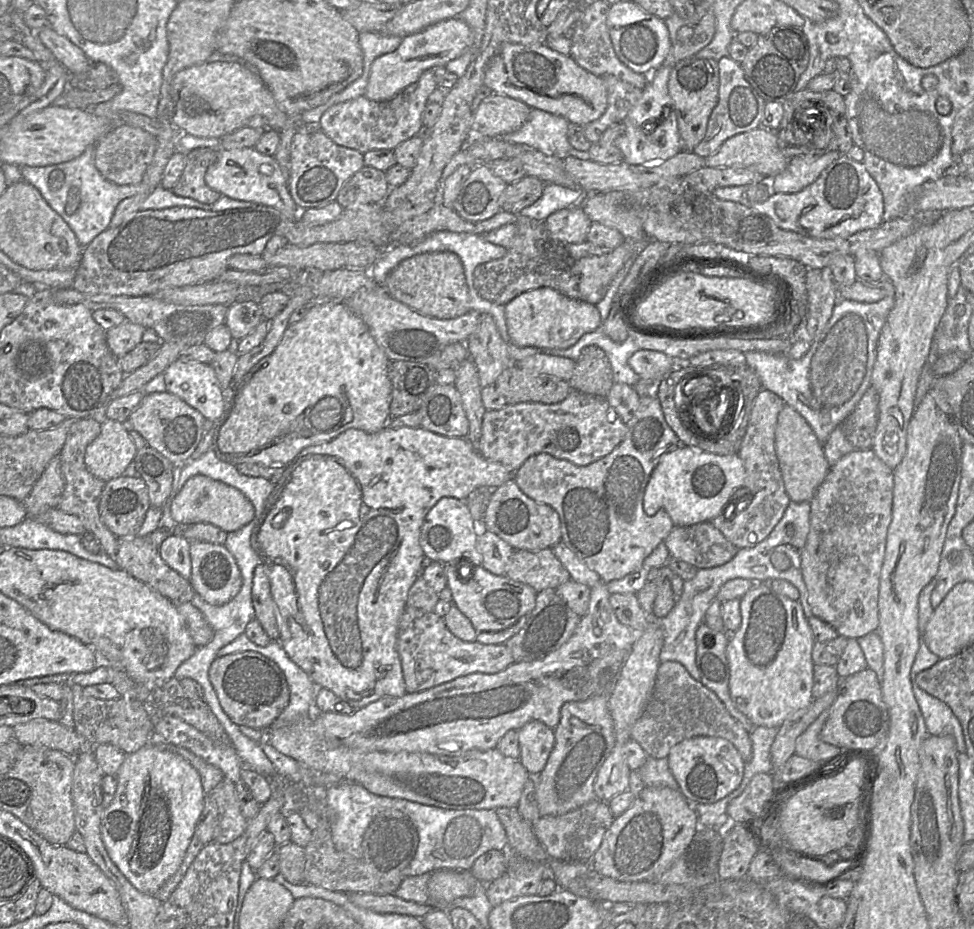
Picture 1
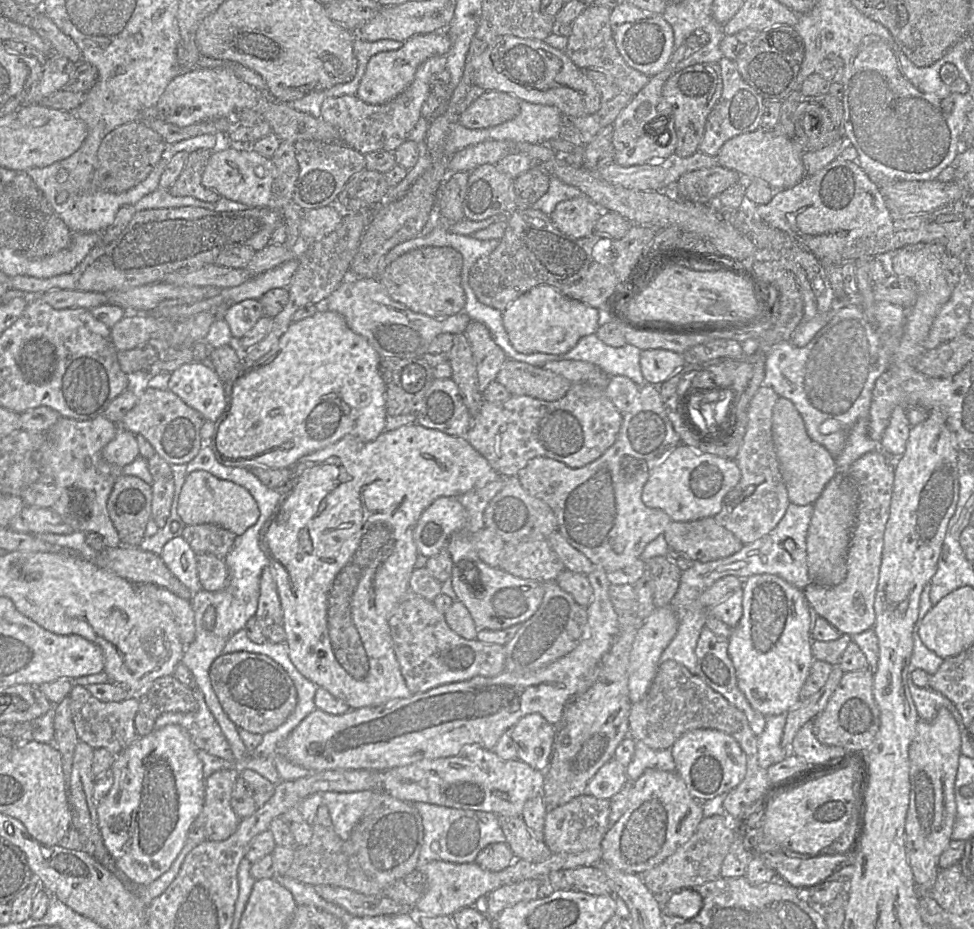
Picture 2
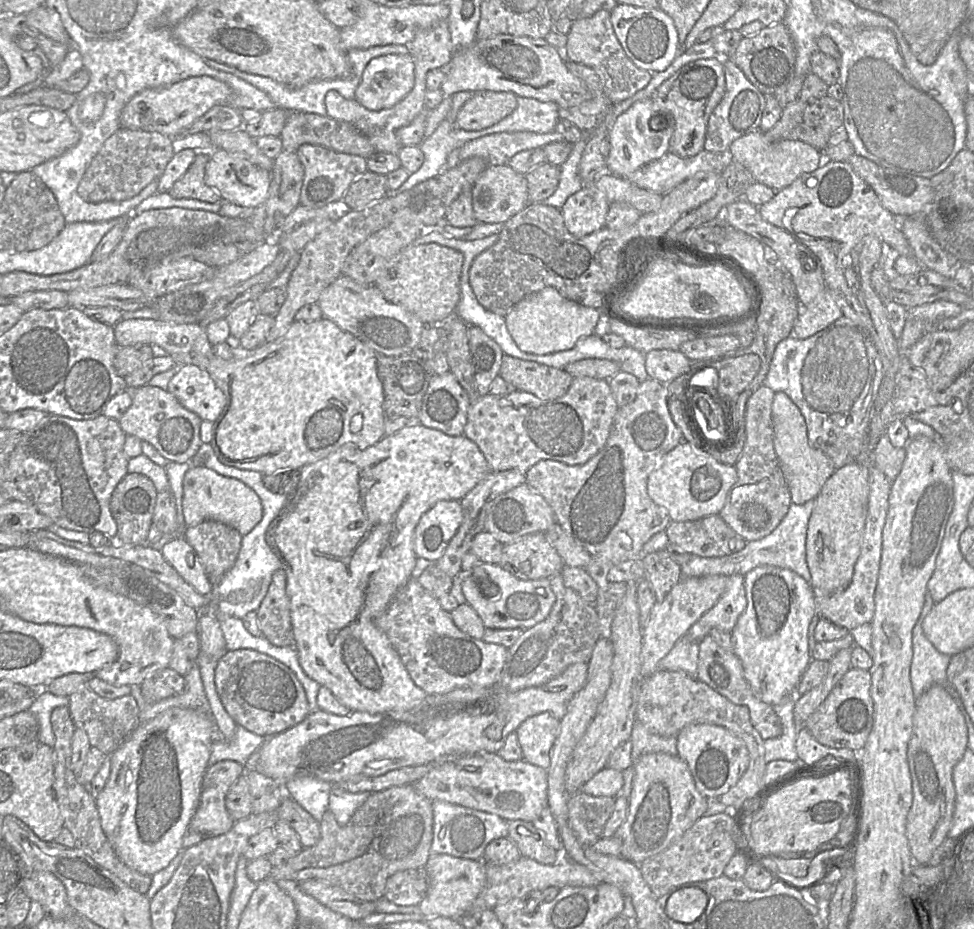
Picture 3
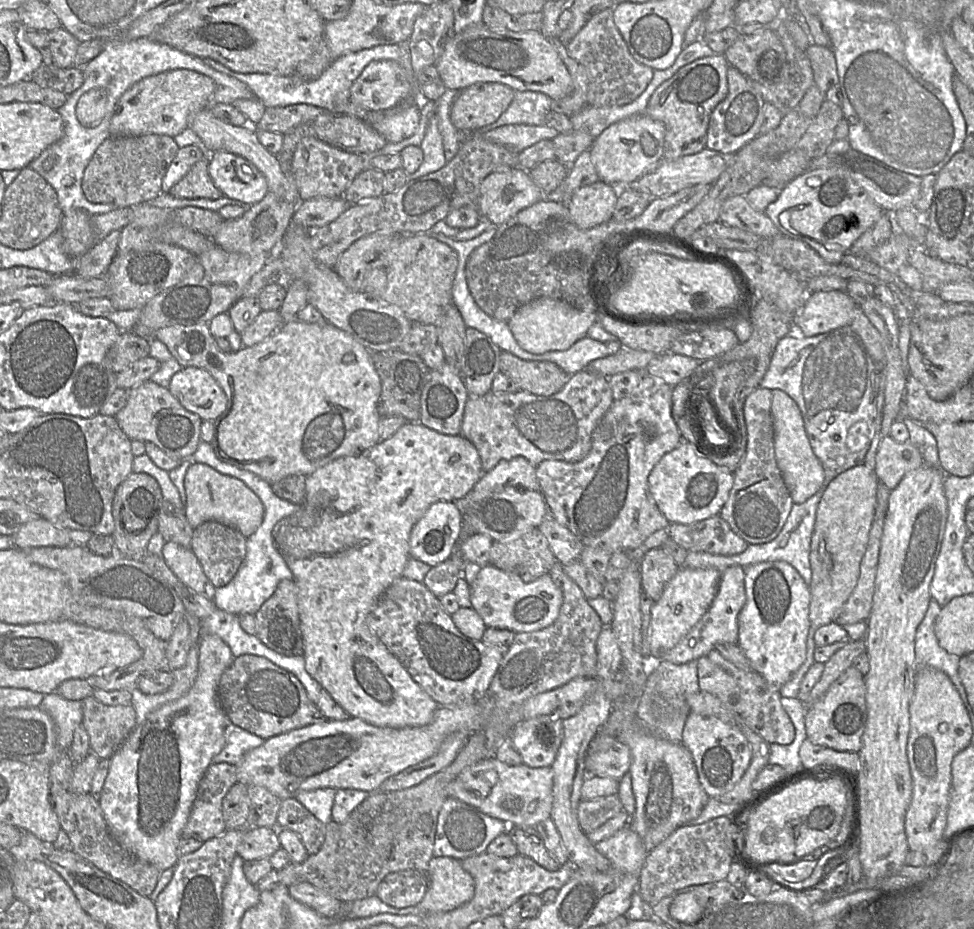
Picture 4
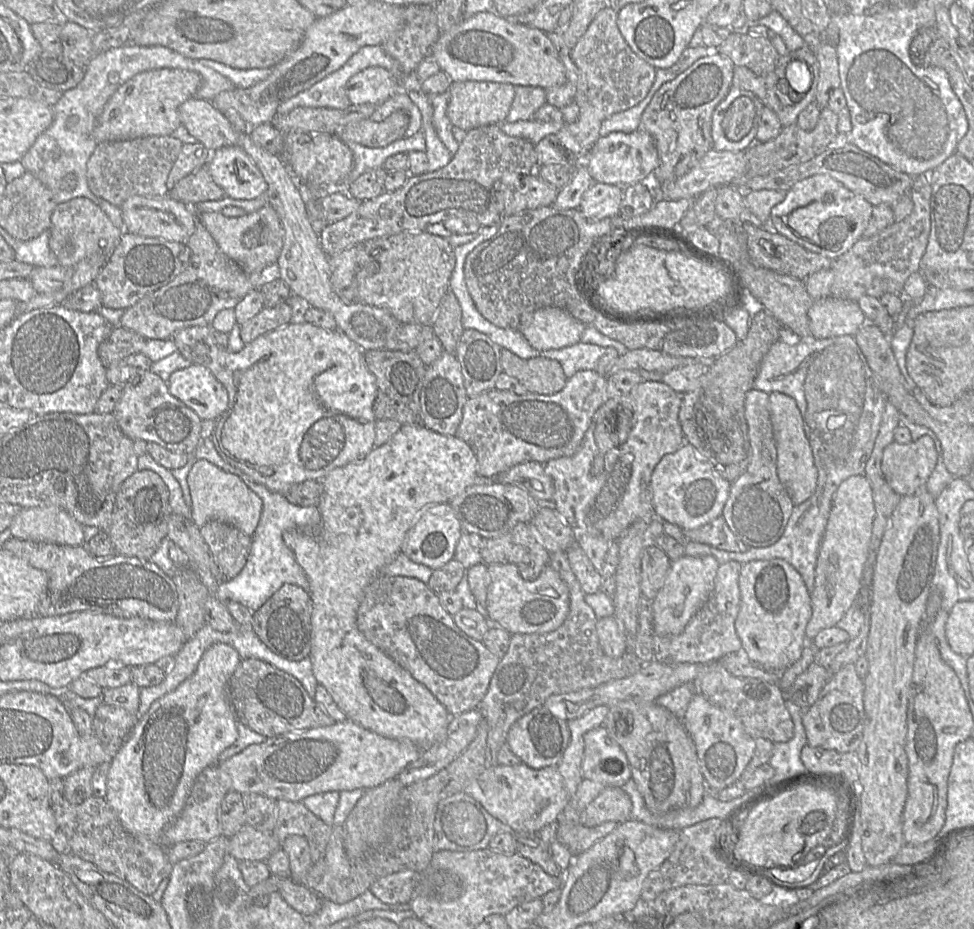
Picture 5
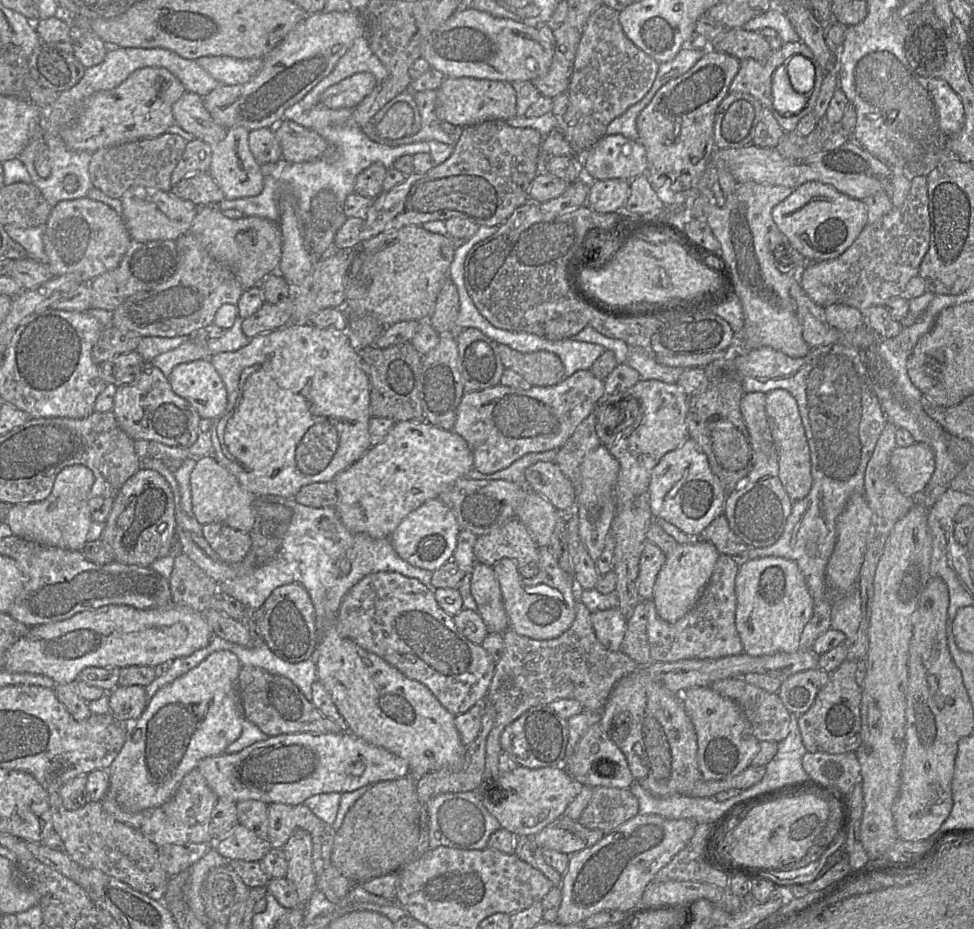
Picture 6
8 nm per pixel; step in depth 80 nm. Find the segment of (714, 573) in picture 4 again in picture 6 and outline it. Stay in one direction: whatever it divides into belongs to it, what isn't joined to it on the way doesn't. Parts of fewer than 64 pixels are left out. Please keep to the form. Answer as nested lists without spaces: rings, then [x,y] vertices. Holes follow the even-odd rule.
[[[695,538],[686,544],[678,544],[672,552],[667,553],[666,561],[657,576],[653,589],[653,601],[658,615],[663,620],[675,623],[694,606],[711,577],[719,555],[712,543]]]

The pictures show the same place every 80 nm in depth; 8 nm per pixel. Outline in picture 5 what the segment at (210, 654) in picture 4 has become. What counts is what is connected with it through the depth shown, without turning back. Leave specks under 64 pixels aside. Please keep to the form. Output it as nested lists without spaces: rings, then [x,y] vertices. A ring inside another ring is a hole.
[[[211,645],[189,678],[152,703],[112,758],[105,799],[129,833],[160,842],[166,827],[183,810],[198,775],[217,763],[220,753],[237,739],[237,718],[230,702],[229,680],[240,661],[238,652],[231,645]]]

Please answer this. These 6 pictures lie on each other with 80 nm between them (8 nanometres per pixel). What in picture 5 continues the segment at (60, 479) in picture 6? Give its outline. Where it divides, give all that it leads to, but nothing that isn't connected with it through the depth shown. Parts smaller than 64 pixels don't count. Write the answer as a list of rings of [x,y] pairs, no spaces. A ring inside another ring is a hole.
[[[56,506],[21,508],[9,527],[13,538],[57,544],[84,544],[83,526]]]

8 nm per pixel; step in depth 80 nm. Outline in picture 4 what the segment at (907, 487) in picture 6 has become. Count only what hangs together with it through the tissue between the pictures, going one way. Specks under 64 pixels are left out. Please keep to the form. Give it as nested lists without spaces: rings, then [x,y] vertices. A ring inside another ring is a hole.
[[[888,435],[879,444],[874,473],[880,484],[893,490],[907,473],[924,464],[919,448],[910,442],[898,443]]]

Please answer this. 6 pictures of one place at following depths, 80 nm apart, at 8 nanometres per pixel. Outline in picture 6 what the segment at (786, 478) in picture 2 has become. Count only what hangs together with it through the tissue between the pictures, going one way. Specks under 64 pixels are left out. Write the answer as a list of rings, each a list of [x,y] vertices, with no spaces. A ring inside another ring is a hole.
[[[773,390],[766,395],[766,413],[779,461],[779,478],[793,502],[806,497],[812,487],[811,459],[798,405],[786,390]]]

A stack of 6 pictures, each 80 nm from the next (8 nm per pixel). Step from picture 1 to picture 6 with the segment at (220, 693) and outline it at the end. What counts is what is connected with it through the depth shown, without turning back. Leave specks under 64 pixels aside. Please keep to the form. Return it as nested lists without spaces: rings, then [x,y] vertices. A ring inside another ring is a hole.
[[[242,666],[238,676],[238,694],[244,717],[268,736],[291,733],[341,733],[344,728],[322,714],[288,678],[254,666]]]

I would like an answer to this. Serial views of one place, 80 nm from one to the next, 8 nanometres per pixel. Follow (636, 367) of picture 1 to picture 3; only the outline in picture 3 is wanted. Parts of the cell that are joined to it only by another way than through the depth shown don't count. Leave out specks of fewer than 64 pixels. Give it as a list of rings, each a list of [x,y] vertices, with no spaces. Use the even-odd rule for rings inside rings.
[[[651,350],[645,354],[648,377],[664,384],[682,374],[691,363],[679,350]]]

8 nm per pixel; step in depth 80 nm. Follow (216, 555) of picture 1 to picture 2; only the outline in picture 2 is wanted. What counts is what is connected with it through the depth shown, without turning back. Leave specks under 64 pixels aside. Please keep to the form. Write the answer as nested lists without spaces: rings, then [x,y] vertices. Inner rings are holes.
[[[212,554],[197,555],[197,569],[202,589],[217,592],[229,584],[229,569],[225,559]]]

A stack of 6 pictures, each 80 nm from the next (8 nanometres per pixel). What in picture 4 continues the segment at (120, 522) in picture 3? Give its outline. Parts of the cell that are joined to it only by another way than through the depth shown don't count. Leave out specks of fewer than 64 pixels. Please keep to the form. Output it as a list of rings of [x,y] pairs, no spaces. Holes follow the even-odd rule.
[[[132,472],[116,489],[112,515],[114,531],[112,538],[117,554],[141,560],[147,553],[147,546],[151,537],[158,532],[159,510],[163,496],[161,488],[155,478],[146,473]]]

